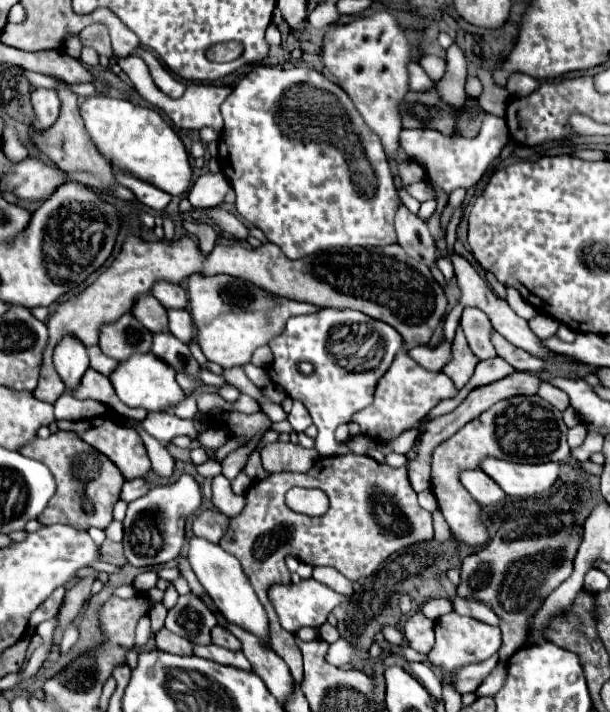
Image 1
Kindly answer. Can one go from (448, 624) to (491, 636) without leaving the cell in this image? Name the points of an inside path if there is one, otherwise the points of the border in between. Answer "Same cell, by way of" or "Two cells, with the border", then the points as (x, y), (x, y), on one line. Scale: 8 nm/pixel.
Same cell, by way of (468, 631)

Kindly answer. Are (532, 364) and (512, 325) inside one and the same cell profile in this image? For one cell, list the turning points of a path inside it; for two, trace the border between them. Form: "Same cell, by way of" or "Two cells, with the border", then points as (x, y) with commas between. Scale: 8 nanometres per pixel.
Two cells, with the border (494, 330), (500, 333), (512, 346), (524, 349), (531, 353), (531, 355), (545, 361)

